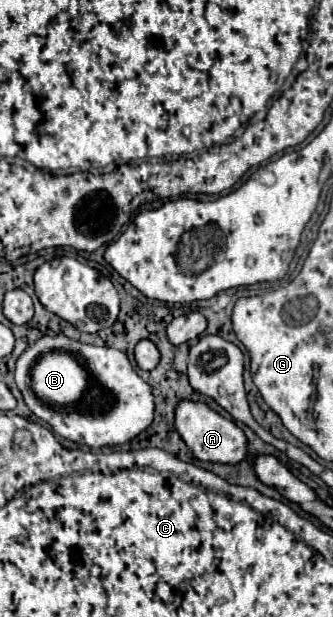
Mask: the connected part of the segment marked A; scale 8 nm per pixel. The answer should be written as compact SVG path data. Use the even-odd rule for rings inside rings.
M181 401L175 411L175 425L187 447L193 451L193 455L201 461L213 461L213 463L239 463L247 455L247 439L243 431L229 419L221 417L213 409L209 409L203 403L193 401Z

